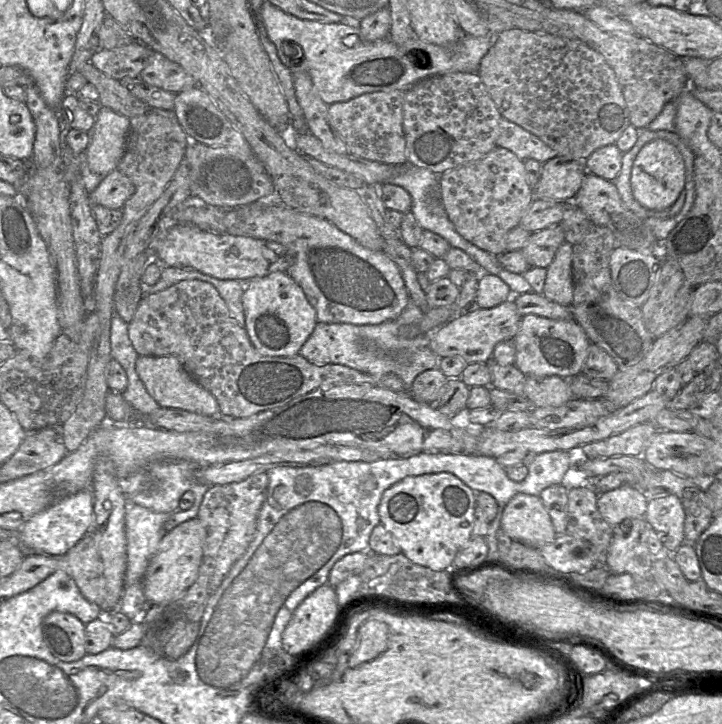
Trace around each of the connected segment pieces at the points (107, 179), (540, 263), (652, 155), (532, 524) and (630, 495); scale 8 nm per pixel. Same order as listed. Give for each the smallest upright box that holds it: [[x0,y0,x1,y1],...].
[[89,170,135,209],[521,224,566,268],[631,139,685,210],[501,493,556,549],[597,487,648,528]]

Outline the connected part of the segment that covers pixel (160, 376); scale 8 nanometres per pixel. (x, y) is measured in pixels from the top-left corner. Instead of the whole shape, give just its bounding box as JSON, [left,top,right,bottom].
[136,356,220,417]

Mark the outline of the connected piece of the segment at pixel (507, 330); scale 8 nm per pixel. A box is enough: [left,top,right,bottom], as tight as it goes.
[429,297,521,364]

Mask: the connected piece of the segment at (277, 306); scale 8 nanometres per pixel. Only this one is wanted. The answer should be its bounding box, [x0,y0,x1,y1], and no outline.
[242,271,318,356]

